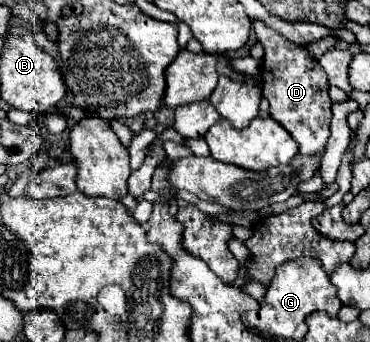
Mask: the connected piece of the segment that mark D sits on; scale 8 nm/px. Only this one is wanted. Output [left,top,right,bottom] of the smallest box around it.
[254,21,332,155]

